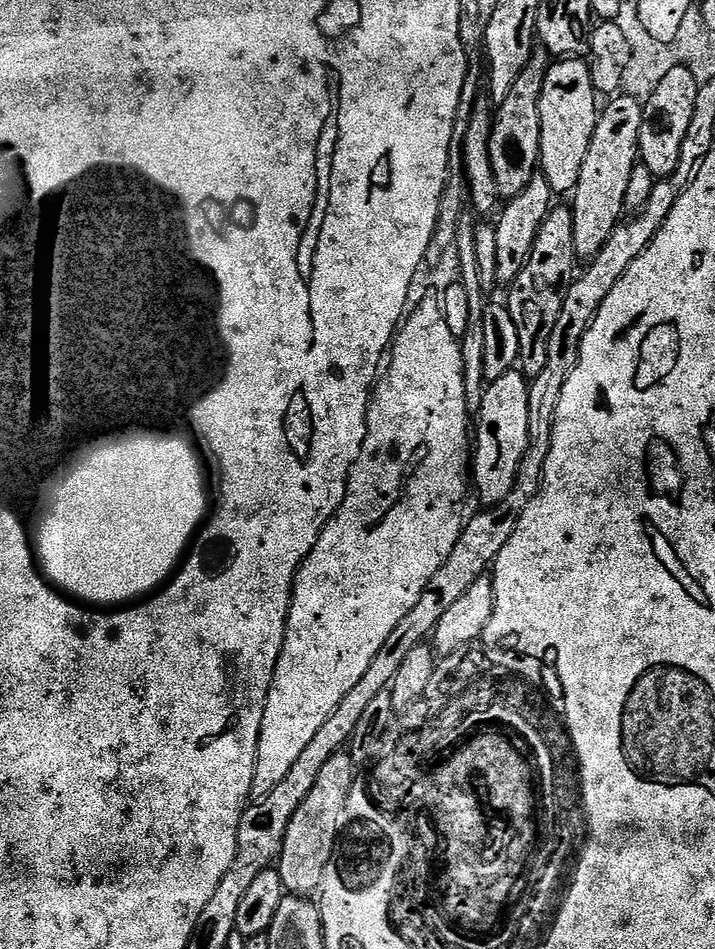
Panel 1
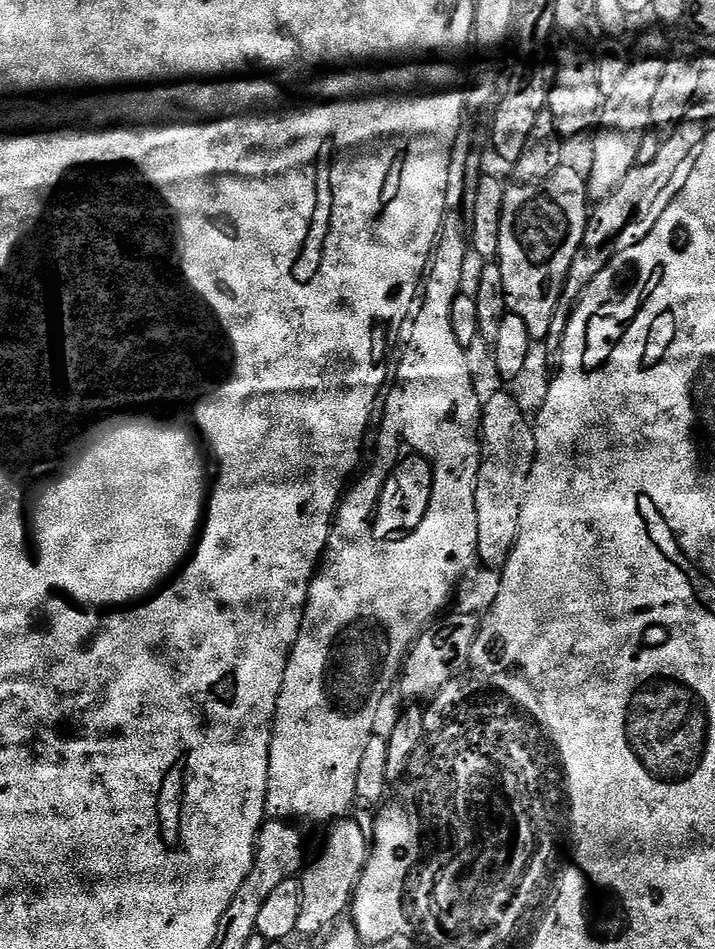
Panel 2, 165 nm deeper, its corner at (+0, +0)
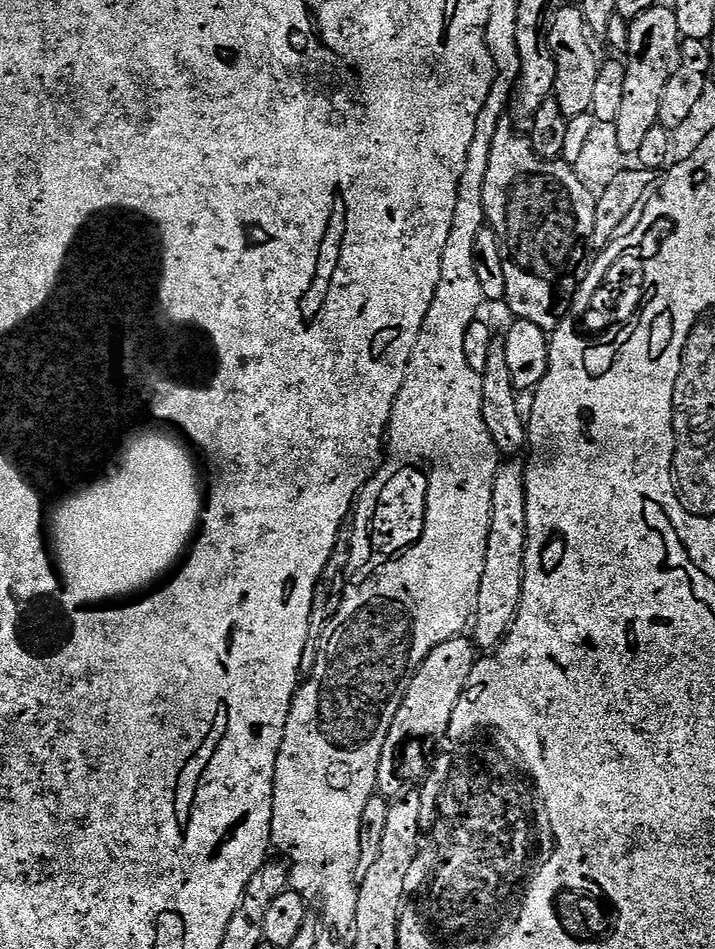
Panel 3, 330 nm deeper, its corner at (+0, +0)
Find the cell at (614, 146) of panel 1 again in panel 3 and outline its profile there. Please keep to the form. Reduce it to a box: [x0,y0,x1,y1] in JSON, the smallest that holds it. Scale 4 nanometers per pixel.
[615,6,680,154]

